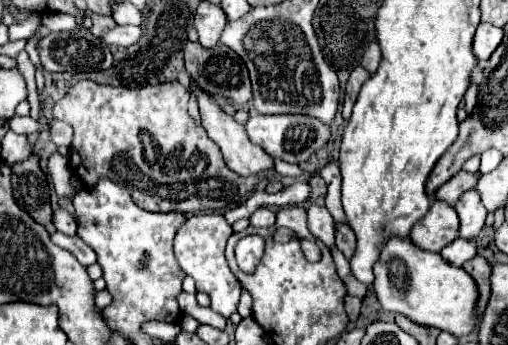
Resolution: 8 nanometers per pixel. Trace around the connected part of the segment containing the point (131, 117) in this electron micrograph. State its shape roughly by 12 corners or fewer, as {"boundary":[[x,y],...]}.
{"boundary":[[78,81],[52,111],[70,169],[146,211],[218,211],[242,177],[178,81]]}

